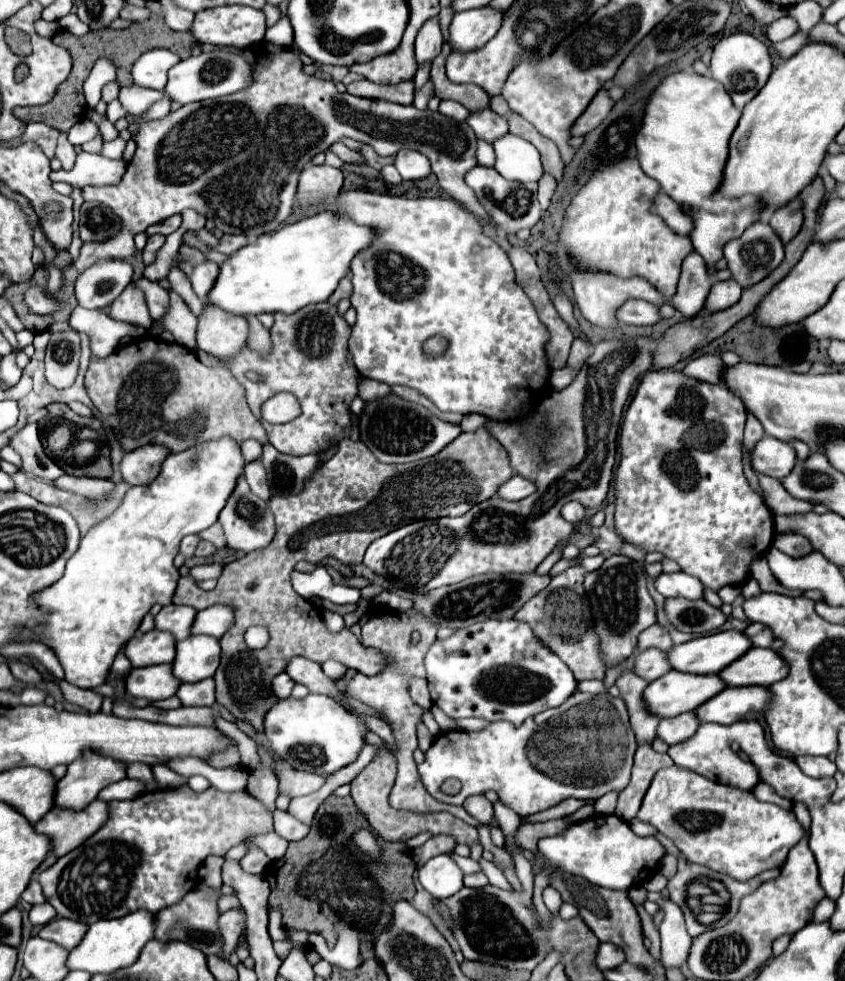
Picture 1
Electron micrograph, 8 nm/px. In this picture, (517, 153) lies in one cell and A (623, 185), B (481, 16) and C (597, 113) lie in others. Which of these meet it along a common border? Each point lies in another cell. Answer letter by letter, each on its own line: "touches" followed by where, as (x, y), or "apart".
A: apart
B: apart
C: apart

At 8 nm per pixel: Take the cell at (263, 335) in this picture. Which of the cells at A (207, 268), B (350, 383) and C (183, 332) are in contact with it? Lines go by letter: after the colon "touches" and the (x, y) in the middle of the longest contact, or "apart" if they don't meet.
A: apart
B: touches (258, 353)
C: apart

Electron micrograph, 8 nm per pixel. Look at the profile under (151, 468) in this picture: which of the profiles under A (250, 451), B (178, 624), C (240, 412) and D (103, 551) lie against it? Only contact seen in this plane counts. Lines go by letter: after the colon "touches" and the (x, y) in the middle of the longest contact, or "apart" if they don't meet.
A: apart
B: apart
C: touches (148, 445)
D: touches (156, 475)

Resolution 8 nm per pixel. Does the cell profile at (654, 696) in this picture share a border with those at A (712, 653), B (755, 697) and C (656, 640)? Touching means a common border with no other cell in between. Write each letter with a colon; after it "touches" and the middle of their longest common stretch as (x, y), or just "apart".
A: touches (693, 674)
B: touches (708, 699)
C: apart

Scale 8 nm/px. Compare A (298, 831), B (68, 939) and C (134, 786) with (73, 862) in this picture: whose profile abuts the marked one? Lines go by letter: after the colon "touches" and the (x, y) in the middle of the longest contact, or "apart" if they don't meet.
A: touches (272, 820)
B: touches (73, 920)
C: touches (127, 799)

